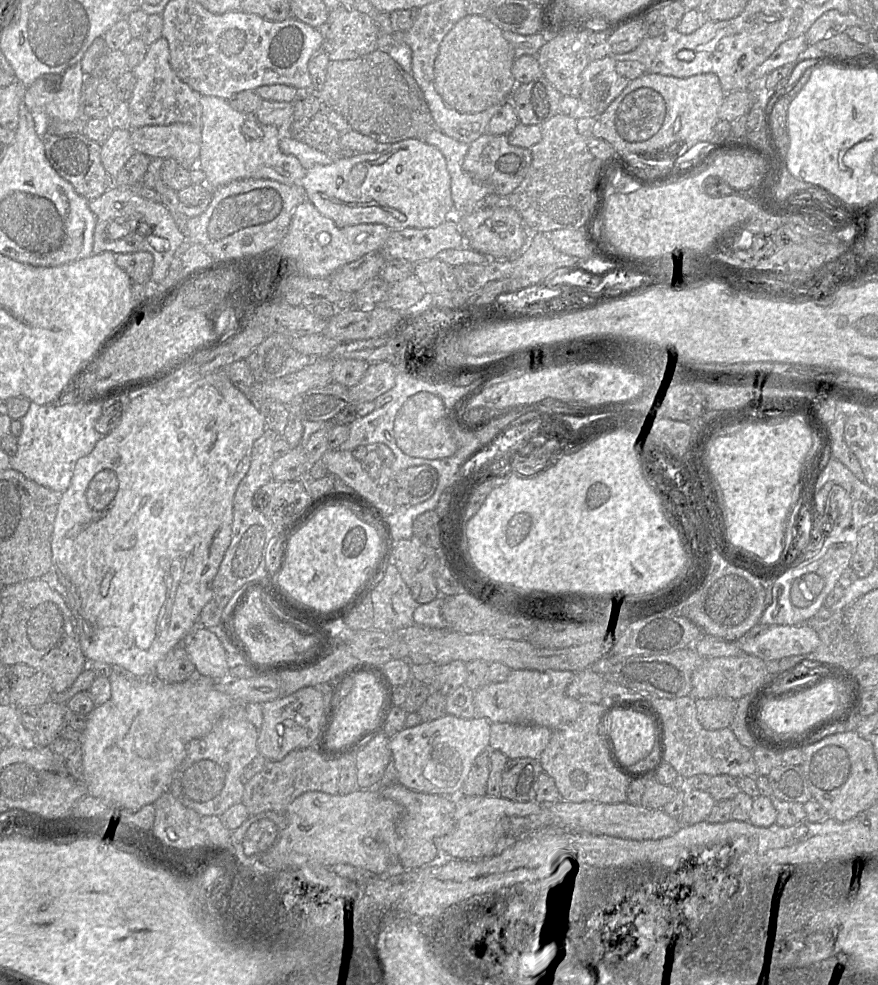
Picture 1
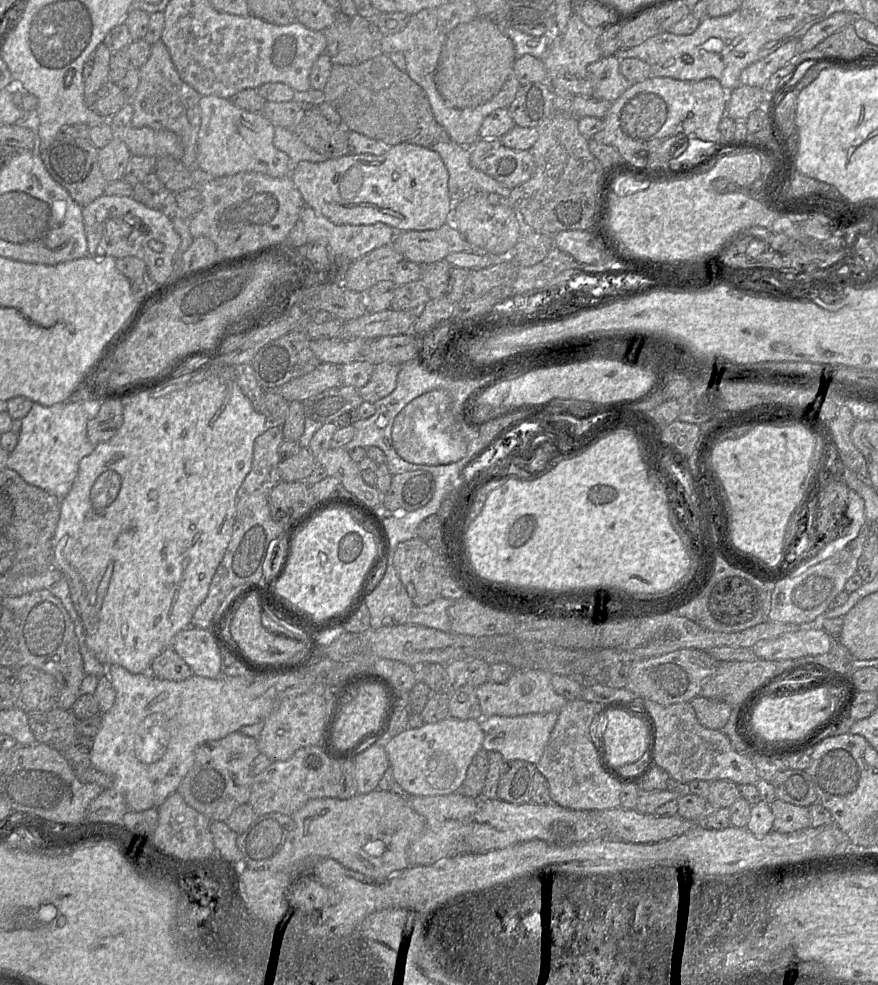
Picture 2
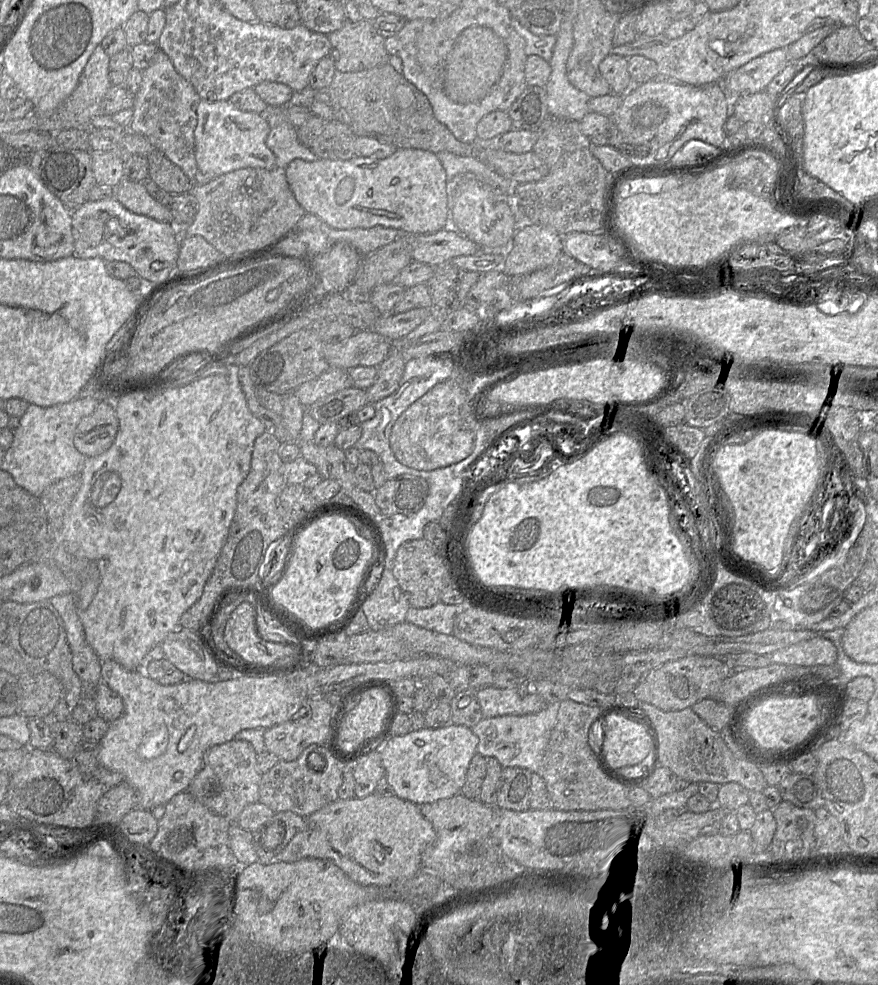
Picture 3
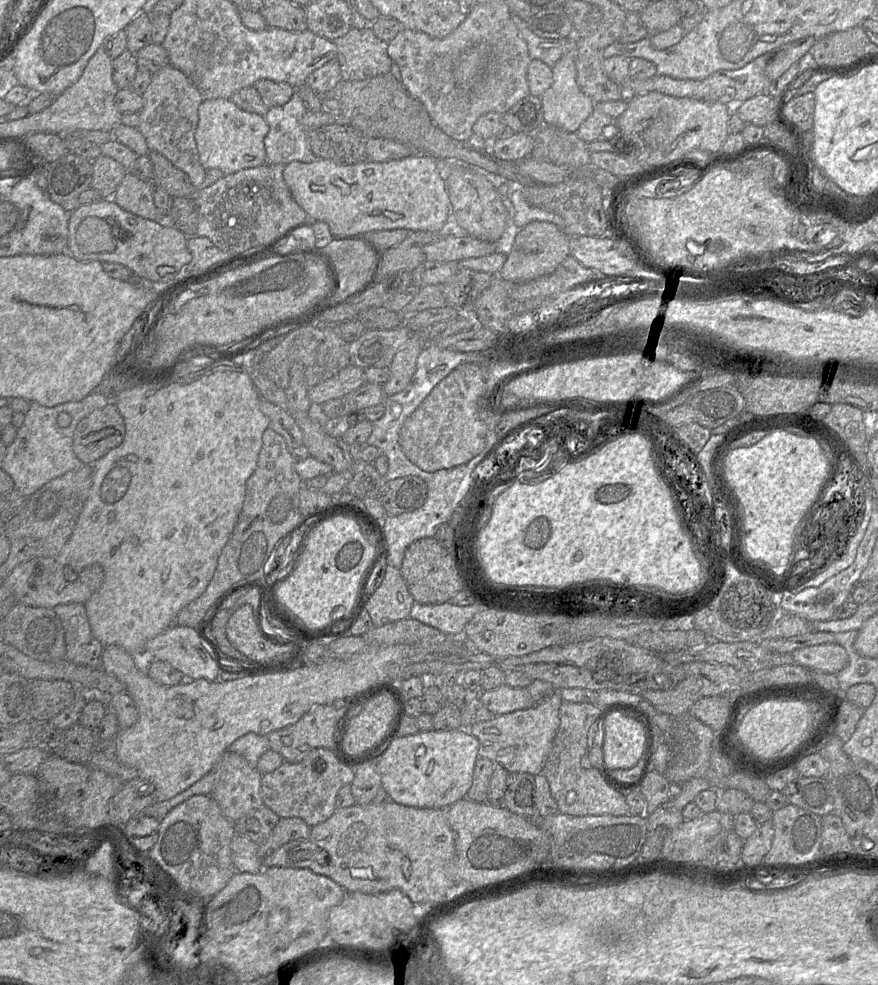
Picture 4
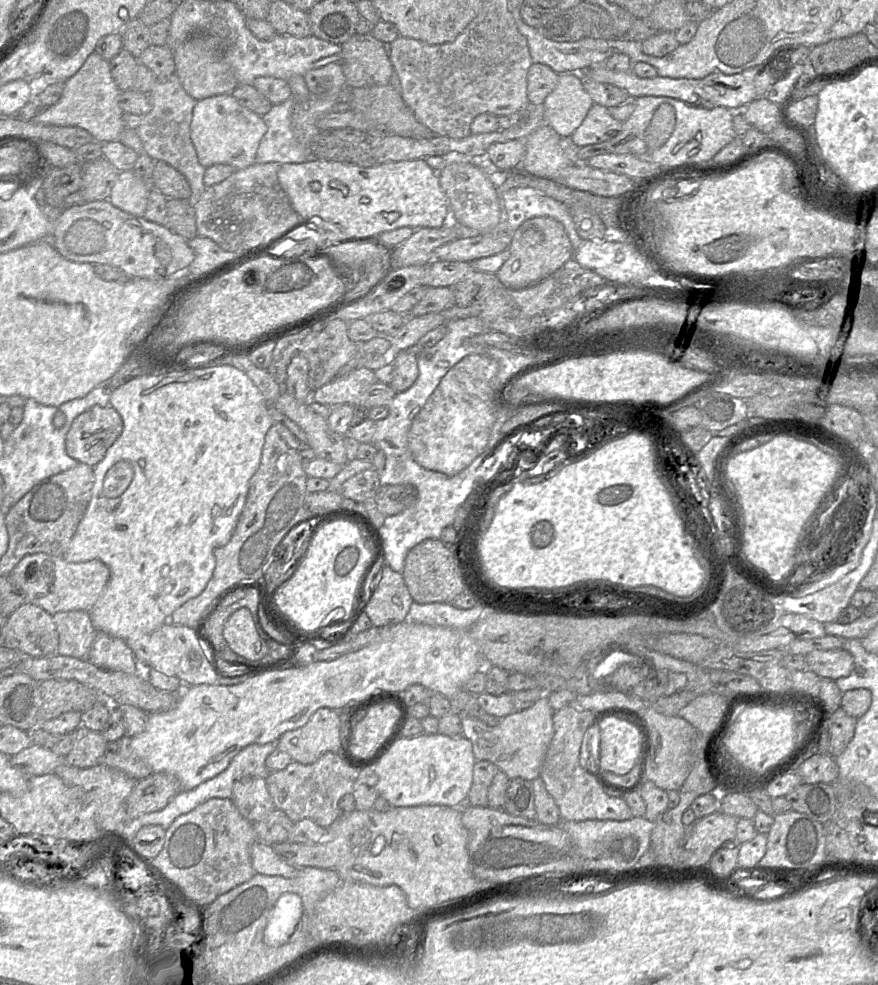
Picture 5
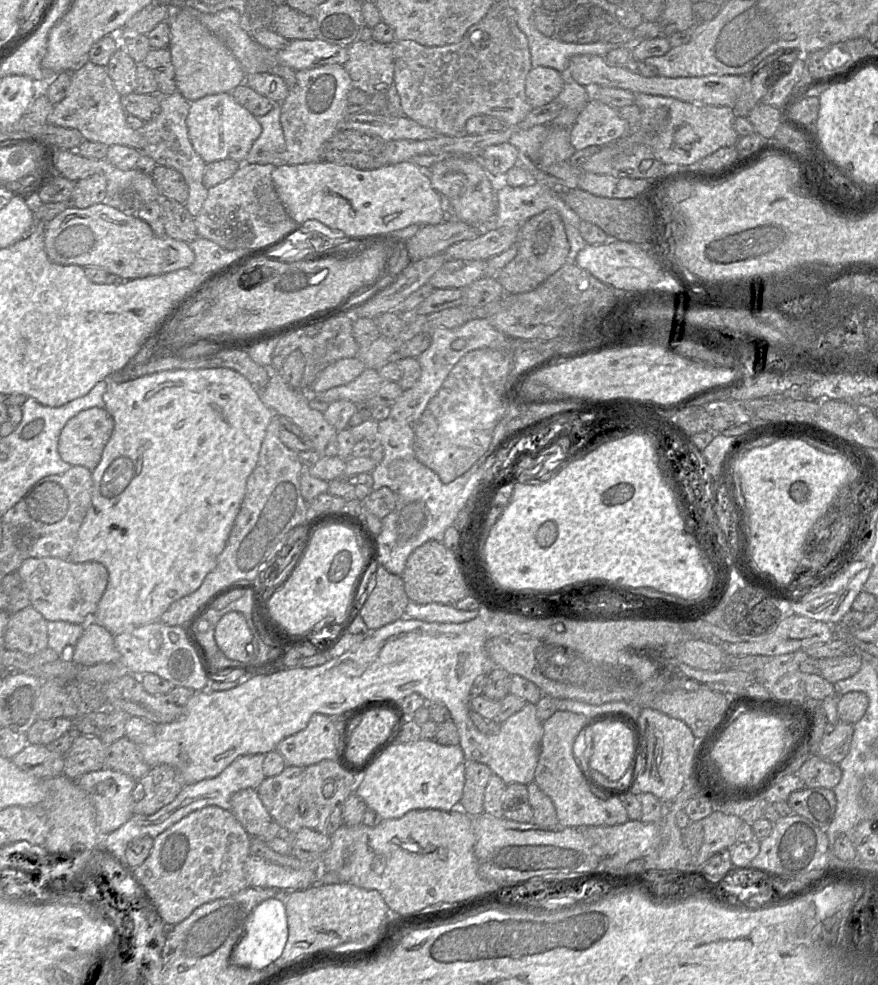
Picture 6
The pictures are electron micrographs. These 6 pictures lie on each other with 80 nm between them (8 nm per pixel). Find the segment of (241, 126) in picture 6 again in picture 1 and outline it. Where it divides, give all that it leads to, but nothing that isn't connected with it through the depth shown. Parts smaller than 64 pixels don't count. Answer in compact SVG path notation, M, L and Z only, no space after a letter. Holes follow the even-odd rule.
M202 95L201 148L197 167L206 175L206 185L211 189L236 179L269 179L292 185L299 184L306 169L293 155L280 151L279 140L284 129L260 122L255 113L243 113L230 106L227 99Z

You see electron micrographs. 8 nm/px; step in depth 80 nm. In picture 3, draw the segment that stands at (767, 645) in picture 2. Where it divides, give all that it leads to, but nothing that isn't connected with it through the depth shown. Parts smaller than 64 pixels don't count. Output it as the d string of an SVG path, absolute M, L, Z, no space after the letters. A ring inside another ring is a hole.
M816 636L770 653L771 663L798 666L828 666L837 660L837 647L830 640Z

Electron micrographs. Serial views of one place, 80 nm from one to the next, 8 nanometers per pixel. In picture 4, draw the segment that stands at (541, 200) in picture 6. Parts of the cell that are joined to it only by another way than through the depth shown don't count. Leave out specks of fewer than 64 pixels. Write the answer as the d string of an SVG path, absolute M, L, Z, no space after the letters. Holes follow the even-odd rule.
M516 188L509 197L514 208L513 228L521 228L532 221L551 222L564 232L564 221L561 216L530 205L525 199L522 188Z

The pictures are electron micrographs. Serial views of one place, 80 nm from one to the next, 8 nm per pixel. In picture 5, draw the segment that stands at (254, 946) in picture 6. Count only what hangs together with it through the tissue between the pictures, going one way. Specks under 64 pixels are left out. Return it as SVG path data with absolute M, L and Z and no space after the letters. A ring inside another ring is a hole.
M295 893L281 895L269 914L264 928L264 941L269 947L279 947L291 937L303 915L300 897Z

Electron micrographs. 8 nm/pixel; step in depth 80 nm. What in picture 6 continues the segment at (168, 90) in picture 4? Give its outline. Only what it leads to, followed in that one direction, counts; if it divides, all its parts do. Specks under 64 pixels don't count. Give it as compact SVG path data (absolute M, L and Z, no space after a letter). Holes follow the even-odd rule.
M180 92L160 96L160 112L152 120L145 122L140 129L143 138L142 154L153 158L157 165L169 167L180 172L188 185L188 199L185 203L189 213L196 217L208 195L203 183L205 161L194 150L188 134L187 116L190 102Z

